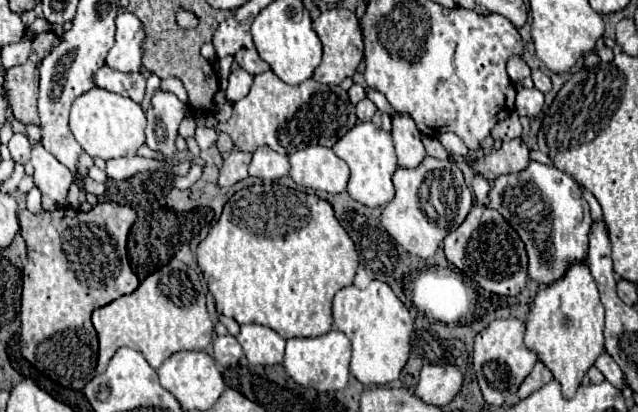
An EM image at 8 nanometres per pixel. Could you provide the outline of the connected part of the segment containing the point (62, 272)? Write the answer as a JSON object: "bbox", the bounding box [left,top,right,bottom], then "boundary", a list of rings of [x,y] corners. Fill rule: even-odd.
{"bbox":[18,201,140,389],"boundary":[[[106,201],[94,205],[94,209],[90,209],[88,213],[62,207],[56,211],[42,211],[38,215],[20,211],[18,219],[22,237],[28,247],[28,263],[22,271],[20,351],[28,363],[32,363],[40,373],[60,383],[62,387],[84,389],[84,385],[94,377],[98,361],[98,339],[90,321],[92,311],[136,291],[140,283],[132,273],[126,255],[126,239],[132,223],[136,221],[136,211],[132,207],[122,207],[118,203]]]}

